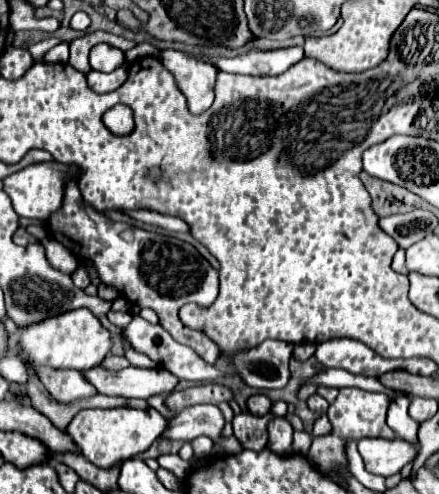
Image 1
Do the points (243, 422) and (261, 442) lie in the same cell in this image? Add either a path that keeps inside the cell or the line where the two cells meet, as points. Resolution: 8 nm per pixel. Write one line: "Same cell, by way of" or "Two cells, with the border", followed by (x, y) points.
Same cell, by way of (252, 434)

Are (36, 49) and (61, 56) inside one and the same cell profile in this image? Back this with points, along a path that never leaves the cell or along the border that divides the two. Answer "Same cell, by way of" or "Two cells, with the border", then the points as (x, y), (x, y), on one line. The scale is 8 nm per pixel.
Two cells, with the border (43, 62), (46, 53), (49, 53), (60, 41)

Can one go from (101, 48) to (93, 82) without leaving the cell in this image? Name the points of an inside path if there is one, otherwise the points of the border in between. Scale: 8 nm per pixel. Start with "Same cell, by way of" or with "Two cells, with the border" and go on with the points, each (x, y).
Two cells, with the border (91, 69), (95, 69), (99, 72), (103, 71), (104, 73), (111, 73), (112, 71), (115, 71), (118, 67), (123, 67), (123, 64), (127, 64)

